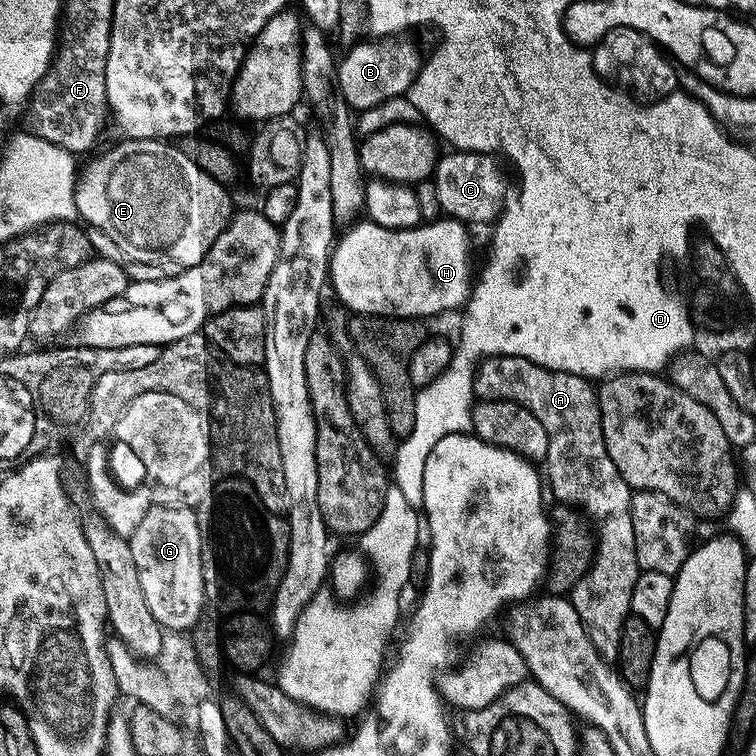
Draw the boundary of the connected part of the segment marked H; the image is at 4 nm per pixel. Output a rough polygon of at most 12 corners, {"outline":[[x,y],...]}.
{"outline":[[459,220],[339,233],[330,288],[361,316],[463,309]]}

